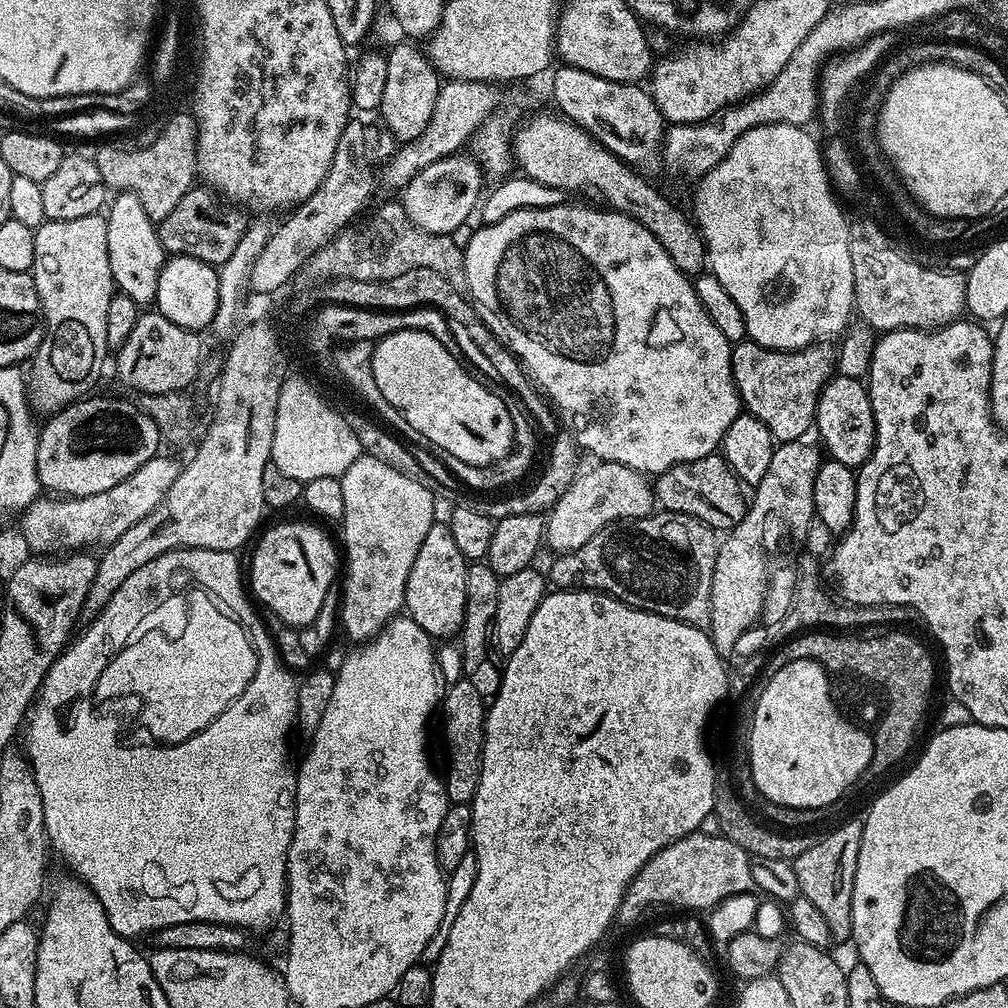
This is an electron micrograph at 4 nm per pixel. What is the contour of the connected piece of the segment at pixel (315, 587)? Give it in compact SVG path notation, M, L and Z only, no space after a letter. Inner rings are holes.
M276 524L266 528L263 529L264 537L262 532L255 541L256 549L252 552L251 595L257 601L260 599L282 623L302 629L314 622L326 594L333 591L332 583L335 580L337 583L337 545L335 548L331 538L312 524Z

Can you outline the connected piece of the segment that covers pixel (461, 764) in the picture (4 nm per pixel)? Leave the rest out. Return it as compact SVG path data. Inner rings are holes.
M466 678L447 685L442 696L442 716L444 712L444 744L448 747L448 772L443 773L449 804L471 804L478 790L482 750L484 749L484 717L486 698L478 694Z

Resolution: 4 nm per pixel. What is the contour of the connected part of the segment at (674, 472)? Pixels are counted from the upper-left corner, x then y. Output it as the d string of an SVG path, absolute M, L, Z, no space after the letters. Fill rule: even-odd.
M720 454L682 462L670 470L659 473L654 480L654 491L656 504L663 511L690 514L690 518L698 518L713 530L727 530L738 526L738 522L746 518L750 503L745 485L740 483L735 470Z

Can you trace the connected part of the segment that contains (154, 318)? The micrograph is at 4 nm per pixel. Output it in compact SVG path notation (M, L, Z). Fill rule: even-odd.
M141 311L130 338L115 349L117 378L136 394L146 396L188 390L200 370L200 340L196 336L199 335L193 329L170 322L161 312Z

